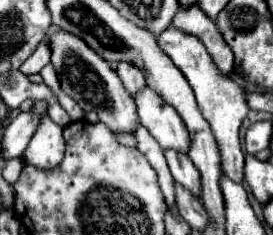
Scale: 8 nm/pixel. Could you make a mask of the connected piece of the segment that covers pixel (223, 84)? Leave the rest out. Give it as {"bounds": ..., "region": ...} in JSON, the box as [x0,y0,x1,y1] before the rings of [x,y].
{"bounds":[158,24,248,182],"region":[[[170,24],[164,32],[158,34],[158,46],[170,56],[170,60],[176,64],[176,68],[190,82],[190,86],[192,86],[192,90],[196,94],[196,102],[198,102],[204,118],[208,120],[208,124],[210,124],[210,128],[214,132],[216,144],[220,148],[222,172],[228,174],[228,178],[232,178],[234,182],[242,182],[242,178],[244,178],[244,154],[240,150],[238,128],[240,128],[242,120],[248,114],[244,88],[240,84],[236,84],[234,80],[230,80],[228,76],[220,74],[216,64],[212,62],[210,54],[206,52],[204,44],[194,34],[186,34],[186,32],[182,32],[182,30],[178,30],[176,26]]]}

